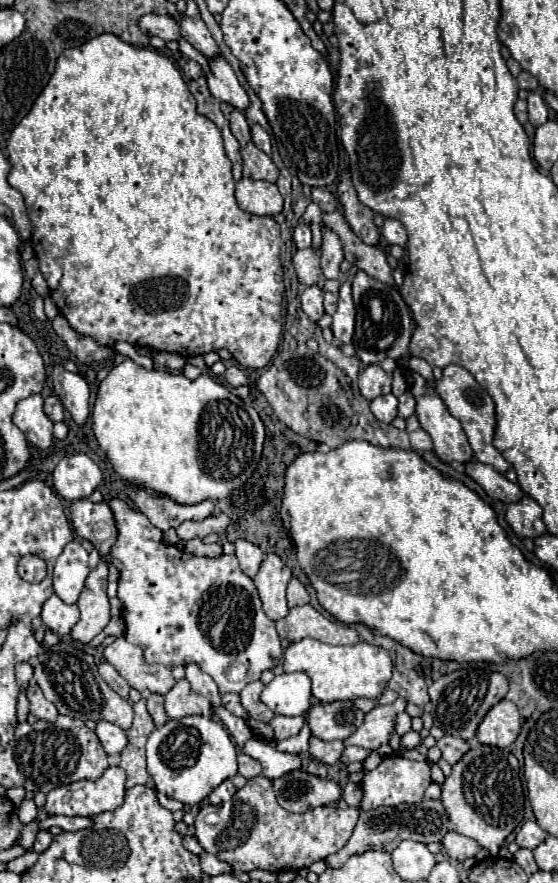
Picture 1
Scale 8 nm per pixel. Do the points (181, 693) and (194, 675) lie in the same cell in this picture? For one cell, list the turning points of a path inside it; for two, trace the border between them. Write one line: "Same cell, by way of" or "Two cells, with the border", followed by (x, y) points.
Two cells, with the border (186, 677), (192, 690), (210, 700), (210, 704), (213, 707)

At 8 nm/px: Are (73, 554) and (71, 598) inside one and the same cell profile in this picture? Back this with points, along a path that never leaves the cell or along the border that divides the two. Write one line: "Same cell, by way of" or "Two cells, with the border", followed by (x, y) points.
Same cell, by way of (61, 562)

